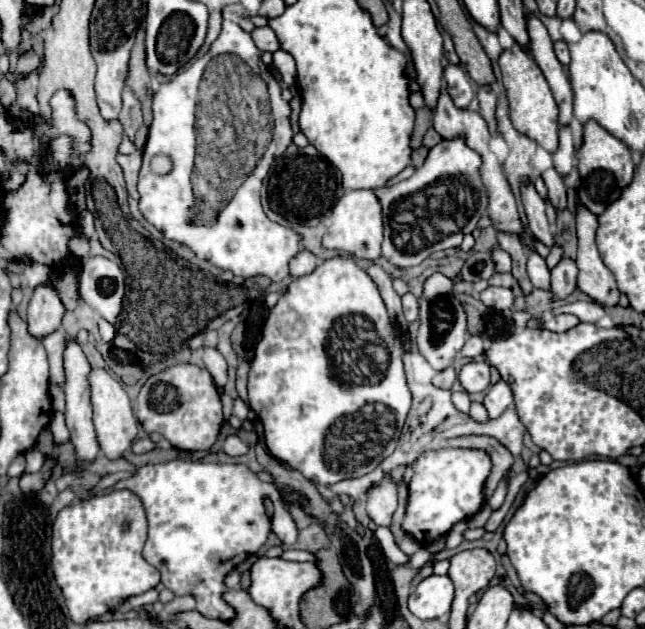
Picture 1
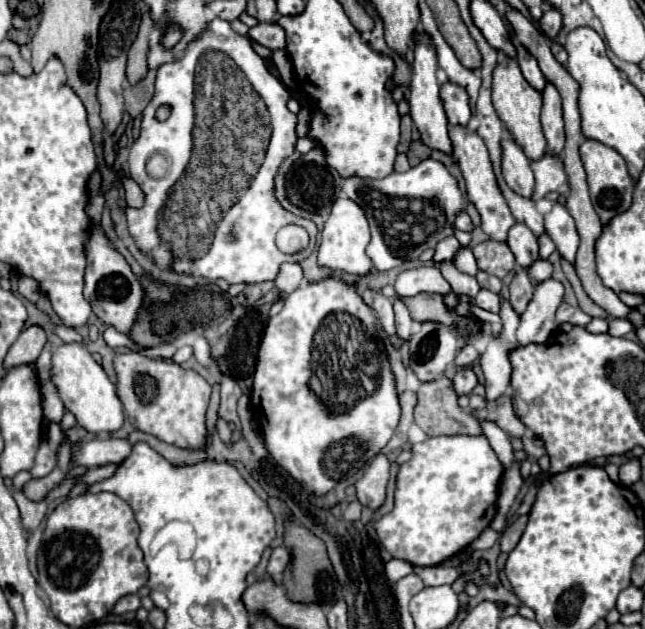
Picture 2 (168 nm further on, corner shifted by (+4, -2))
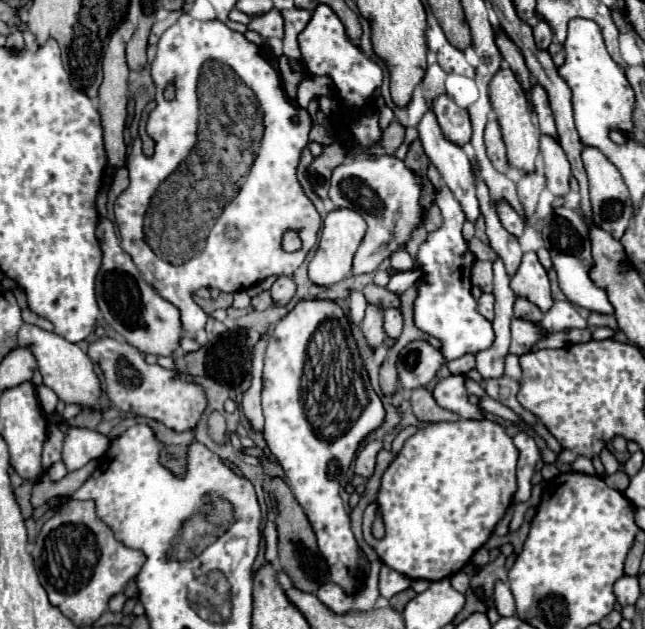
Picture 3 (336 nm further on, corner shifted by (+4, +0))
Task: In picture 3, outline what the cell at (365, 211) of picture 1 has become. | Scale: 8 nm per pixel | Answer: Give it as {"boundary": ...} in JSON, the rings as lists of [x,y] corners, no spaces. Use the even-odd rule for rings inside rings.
{"boundary":[[[347,208],[329,212],[327,218],[325,218],[325,228],[321,232],[319,248],[313,256],[313,260],[309,262],[309,280],[317,286],[331,286],[331,284],[337,284],[337,282],[345,280],[351,274],[353,254],[355,254],[357,246],[361,244],[361,240],[365,236],[365,230],[367,230],[367,224],[357,212],[347,210]]]}

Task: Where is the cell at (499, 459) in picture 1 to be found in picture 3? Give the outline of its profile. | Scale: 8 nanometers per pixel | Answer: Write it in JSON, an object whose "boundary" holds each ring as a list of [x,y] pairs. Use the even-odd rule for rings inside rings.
{"boundary":[[[415,388],[411,392],[411,408],[413,408],[413,414],[417,416],[417,420],[421,422],[451,422],[451,420],[457,420],[457,414],[441,408],[433,394],[427,392],[425,388]]]}

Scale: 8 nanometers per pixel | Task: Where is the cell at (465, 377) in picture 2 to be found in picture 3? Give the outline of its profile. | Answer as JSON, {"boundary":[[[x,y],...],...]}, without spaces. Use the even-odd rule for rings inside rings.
{"boundary":[[[449,376],[445,380],[441,380],[435,390],[433,390],[433,398],[441,408],[447,408],[455,414],[459,414],[461,418],[475,418],[481,420],[481,408],[471,404],[467,398],[467,390],[465,390],[465,382],[463,376]]]}

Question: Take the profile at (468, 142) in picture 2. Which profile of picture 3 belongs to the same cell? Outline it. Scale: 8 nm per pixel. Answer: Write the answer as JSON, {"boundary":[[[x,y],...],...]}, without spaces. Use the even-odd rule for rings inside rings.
{"boundary":[[[477,178],[477,198],[479,198],[479,206],[481,212],[485,216],[485,224],[487,224],[487,236],[489,236],[489,244],[491,248],[497,252],[497,256],[505,262],[507,274],[513,276],[521,264],[521,256],[523,250],[517,242],[517,238],[513,234],[509,234],[503,226],[501,220],[495,212],[495,208],[491,206],[491,198],[489,198],[489,190],[483,184],[481,178]]]}

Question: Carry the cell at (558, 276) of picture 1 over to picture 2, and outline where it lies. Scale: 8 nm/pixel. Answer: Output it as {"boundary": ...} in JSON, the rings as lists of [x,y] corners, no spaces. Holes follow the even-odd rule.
{"boundary":[[[549,278],[535,284],[533,298],[527,310],[521,316],[521,324],[517,328],[517,342],[531,344],[531,342],[547,342],[547,338],[557,330],[555,312],[563,302],[563,284]]]}

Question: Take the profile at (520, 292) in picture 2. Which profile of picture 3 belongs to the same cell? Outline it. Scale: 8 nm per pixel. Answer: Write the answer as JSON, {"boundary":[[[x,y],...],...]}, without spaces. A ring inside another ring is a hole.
{"boundary":[[[517,298],[517,302],[515,302],[515,318],[539,324],[543,320],[543,312],[535,304],[531,304],[529,300]]]}

